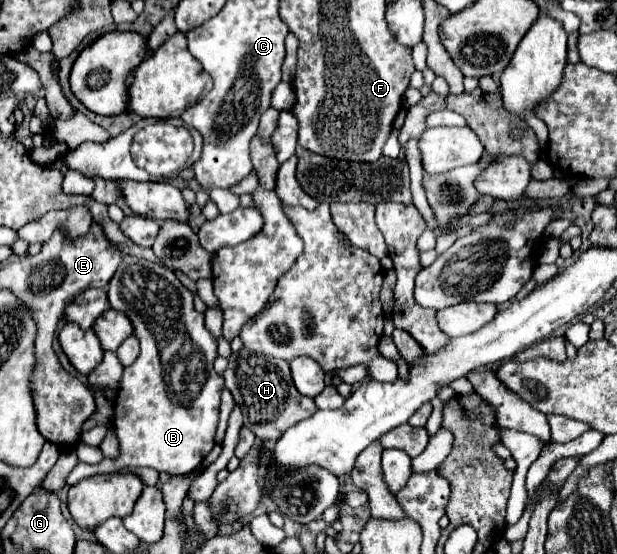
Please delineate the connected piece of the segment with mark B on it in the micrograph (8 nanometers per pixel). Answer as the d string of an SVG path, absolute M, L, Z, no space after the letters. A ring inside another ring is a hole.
M123 256L109 282L109 302L115 310L129 316L141 344L139 358L123 370L115 402L113 428L119 438L121 456L117 460L105 458L95 466L79 462L71 470L66 484L73 486L83 478L111 474L125 466L151 466L175 476L187 474L195 470L215 446L221 392L225 388L223 378L213 370L213 362L219 356L217 340L205 328L205 314L193 308L193 294L177 280L173 270L159 264ZM151 330L173 332L173 342L179 342L179 350L167 360L165 372Z

